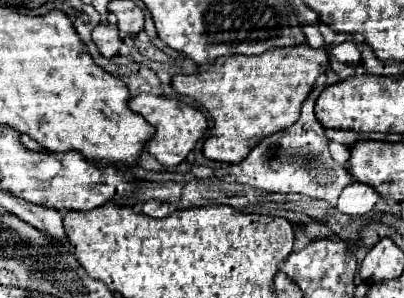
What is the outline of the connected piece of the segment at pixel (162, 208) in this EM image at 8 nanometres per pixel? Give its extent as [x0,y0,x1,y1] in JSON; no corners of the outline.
[142,199,170,217]

